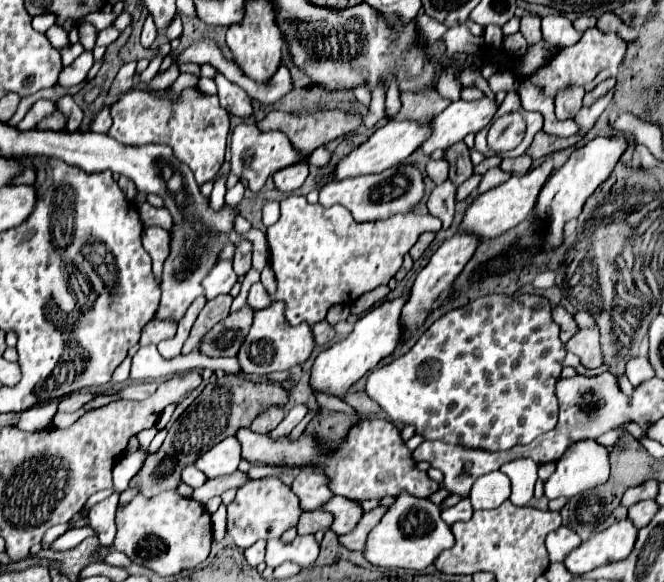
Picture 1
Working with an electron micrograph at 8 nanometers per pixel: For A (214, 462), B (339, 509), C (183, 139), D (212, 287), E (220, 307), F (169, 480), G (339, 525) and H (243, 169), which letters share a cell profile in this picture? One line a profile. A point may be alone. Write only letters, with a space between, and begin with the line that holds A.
A
B G
C
D
E
F
H

